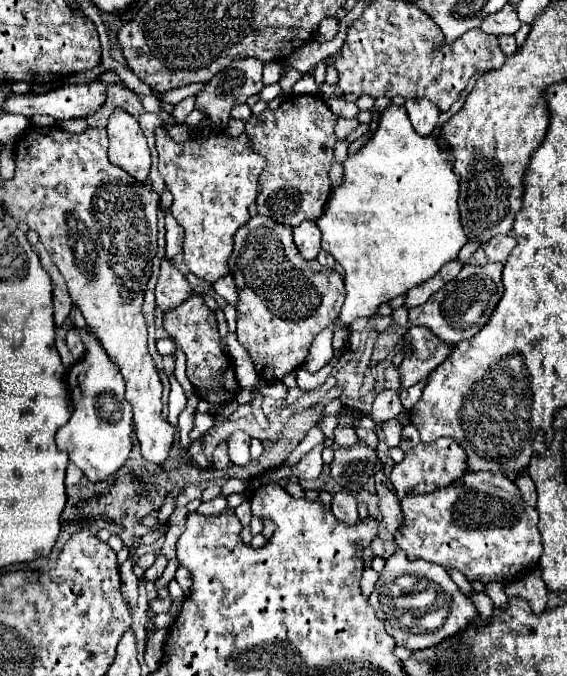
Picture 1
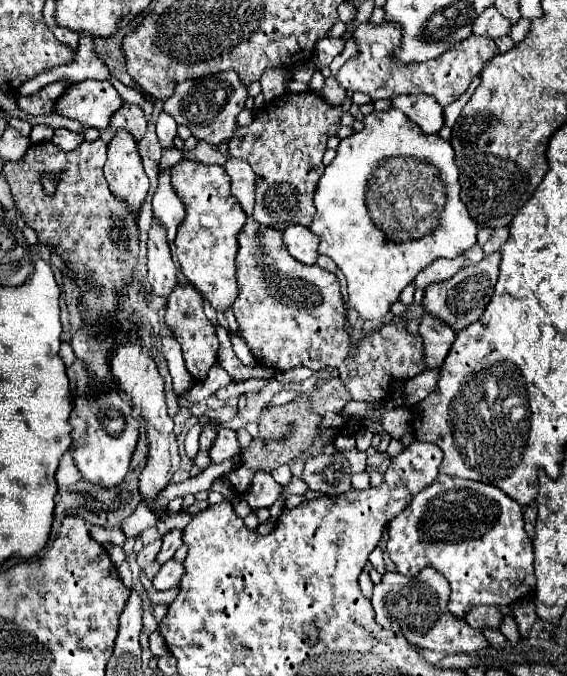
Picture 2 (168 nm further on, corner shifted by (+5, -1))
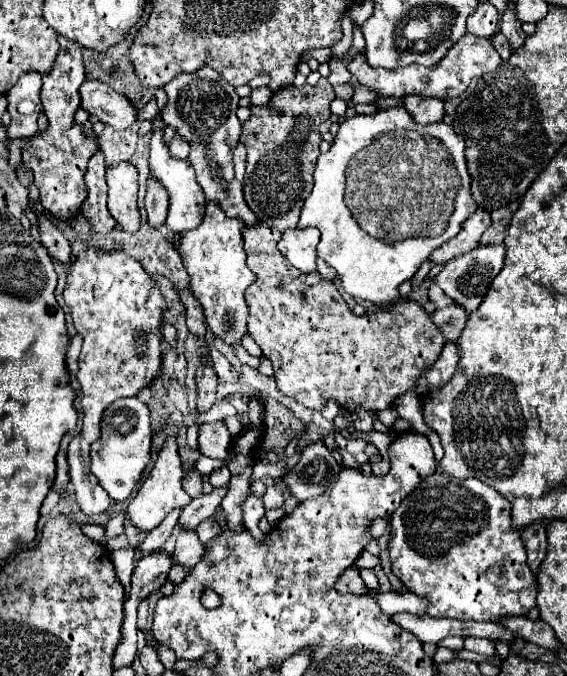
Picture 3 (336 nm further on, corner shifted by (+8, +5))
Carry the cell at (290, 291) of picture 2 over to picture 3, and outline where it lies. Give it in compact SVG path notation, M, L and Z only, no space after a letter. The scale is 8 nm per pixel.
M260 223L256 227L244 227L242 235L244 249L248 253L248 267L258 275L256 283L246 291L246 303L250 307L248 333L272 361L276 385L284 395L294 397L314 411L320 411L328 399L336 399L352 413L360 409L382 411L392 407L396 397L414 389L416 377L420 377L420 373L424 373L424 369L428 369L428 365L440 357L440 349L446 345L444 335L416 301L402 299L388 307L388 311L374 311L358 317L348 309L348 303L332 281L320 277L318 271L300 273L288 265L288 259L284 259L276 247L282 235L278 229Z

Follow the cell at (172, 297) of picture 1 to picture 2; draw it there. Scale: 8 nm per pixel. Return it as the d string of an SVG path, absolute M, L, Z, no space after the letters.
M153 219L151 223L147 247L147 279L151 283L151 289L157 297L167 297L177 285L177 275L171 259L171 249L165 237L165 229L157 223L157 219Z

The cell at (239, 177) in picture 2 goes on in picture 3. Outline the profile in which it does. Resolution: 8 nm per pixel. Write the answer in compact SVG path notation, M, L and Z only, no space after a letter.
M238 145L240 149L234 149L232 155L234 155L234 165L236 165L236 179L238 181L244 181L244 167L246 167L246 149L244 145Z

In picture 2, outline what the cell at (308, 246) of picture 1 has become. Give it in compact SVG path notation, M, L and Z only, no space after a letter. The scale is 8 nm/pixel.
M291 225L283 233L283 243L287 245L287 251L301 263L313 265L317 261L317 245L319 237L311 233L307 227Z

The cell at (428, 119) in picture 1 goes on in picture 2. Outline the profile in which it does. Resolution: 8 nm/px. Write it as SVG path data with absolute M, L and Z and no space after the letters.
M399 95L393 107L403 111L423 133L437 133L443 127L443 107L429 95Z

